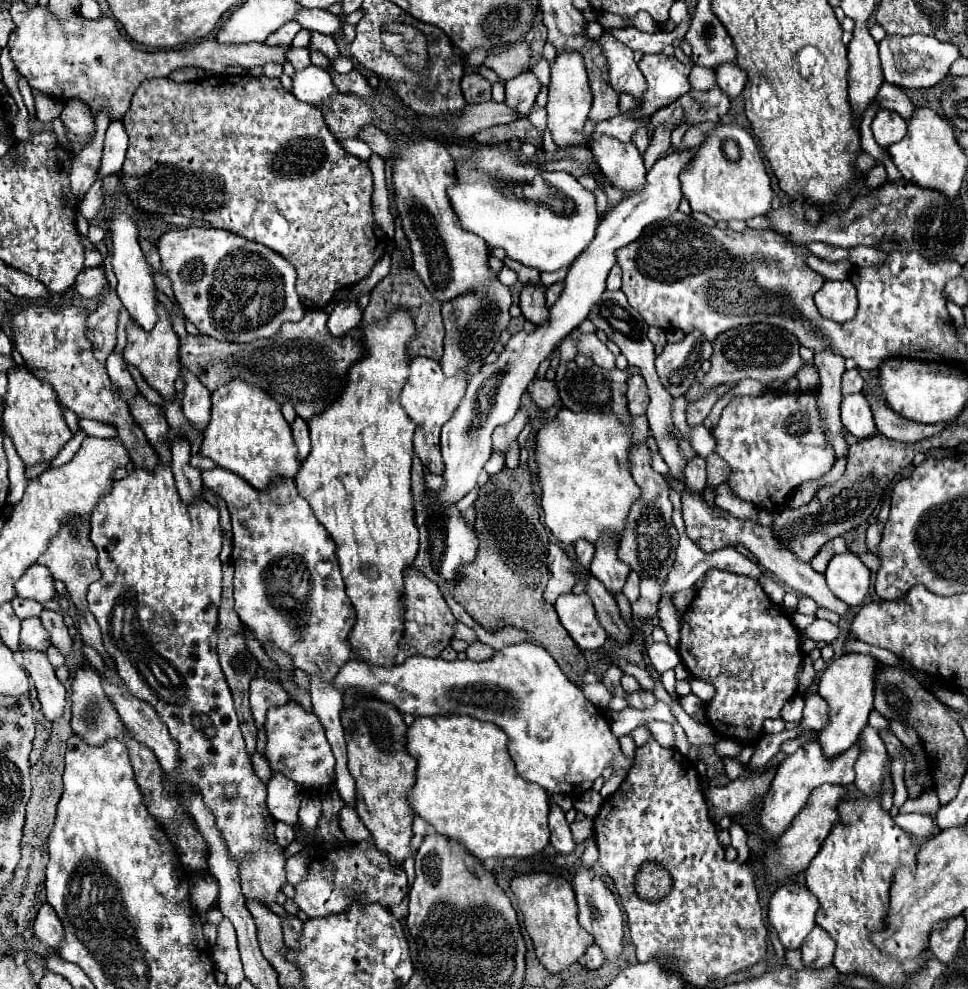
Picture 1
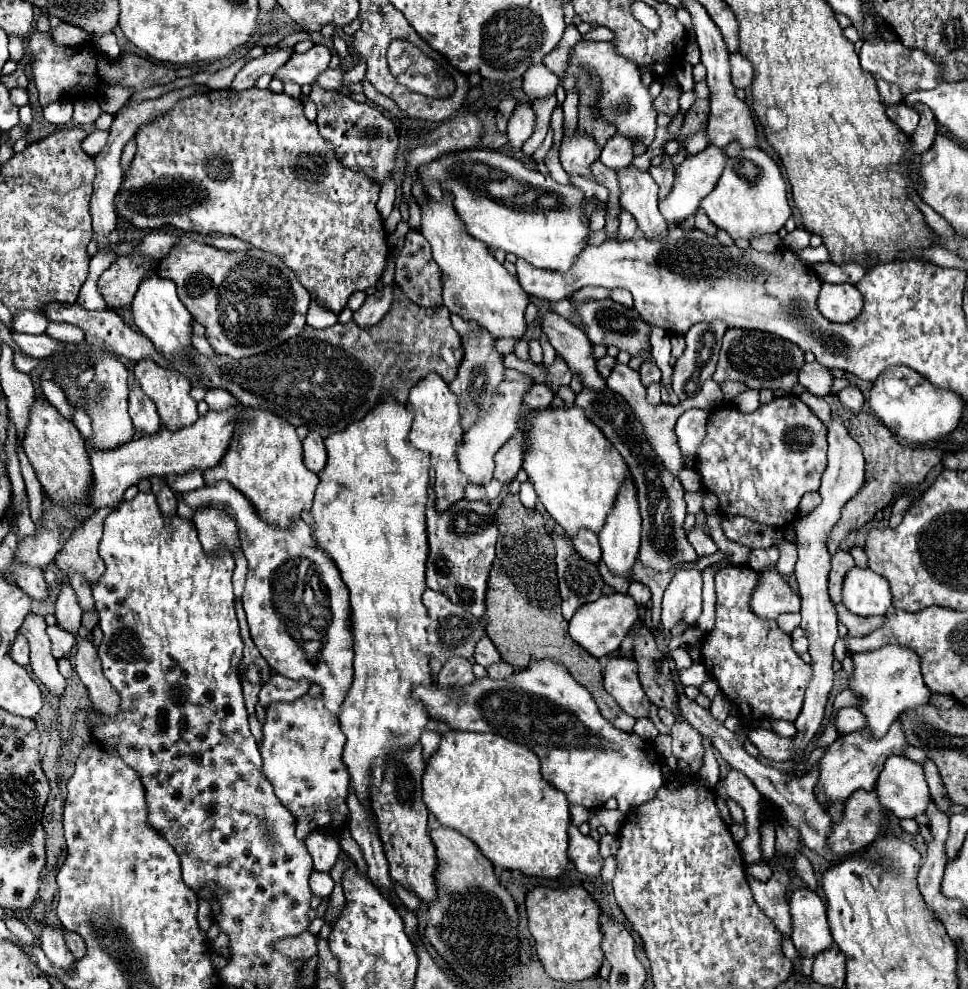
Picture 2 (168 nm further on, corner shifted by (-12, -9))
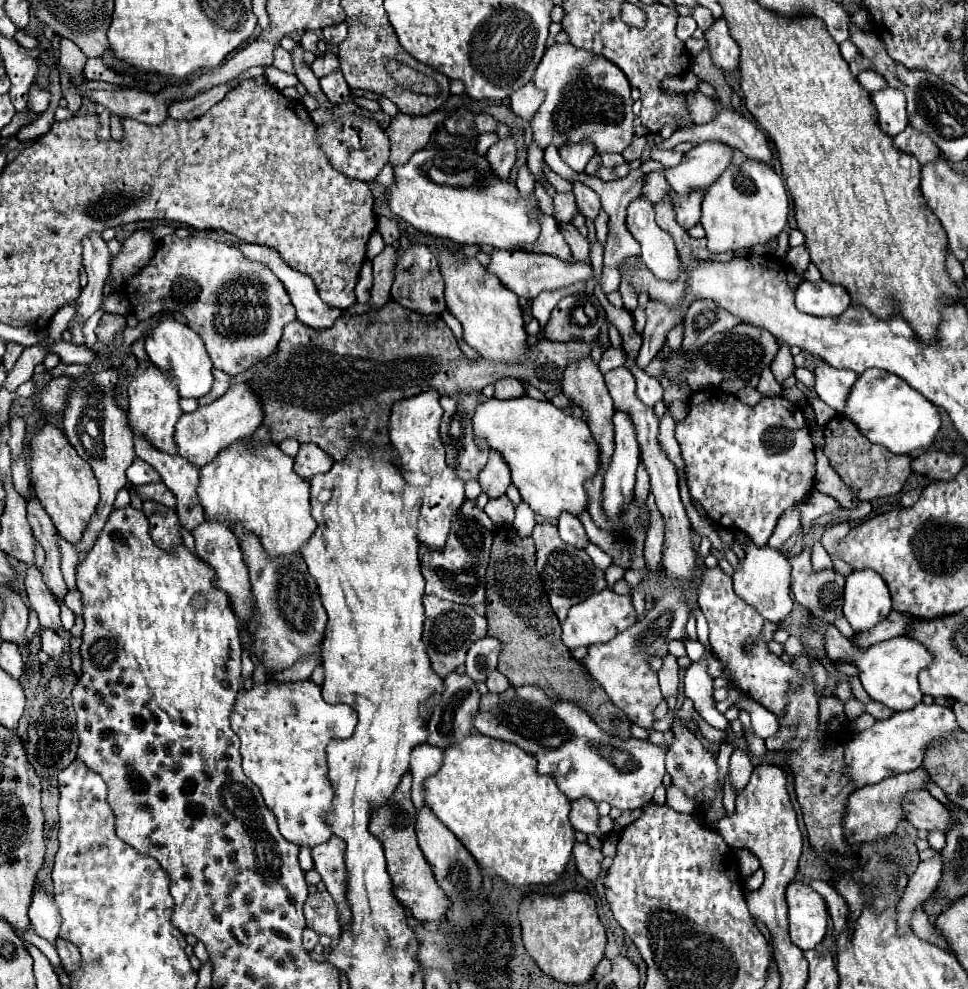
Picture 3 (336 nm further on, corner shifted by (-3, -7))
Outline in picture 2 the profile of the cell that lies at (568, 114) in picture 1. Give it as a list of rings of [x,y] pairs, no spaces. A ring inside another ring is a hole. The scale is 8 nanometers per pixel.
[[[567,132],[563,136],[561,164],[567,174],[577,174],[595,182],[589,166],[599,158],[599,154],[601,150],[597,150],[597,144],[589,136],[579,136],[577,132]]]

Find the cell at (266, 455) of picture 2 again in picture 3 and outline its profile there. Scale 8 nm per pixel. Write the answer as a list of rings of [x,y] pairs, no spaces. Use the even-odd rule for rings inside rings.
[[[254,438],[234,442],[228,450],[220,452],[212,464],[200,470],[198,496],[200,504],[204,504],[206,518],[228,526],[240,522],[260,538],[270,556],[300,552],[302,544],[316,530],[316,522],[310,516],[310,482],[296,476],[292,466],[294,458],[284,454],[278,446],[256,444]]]

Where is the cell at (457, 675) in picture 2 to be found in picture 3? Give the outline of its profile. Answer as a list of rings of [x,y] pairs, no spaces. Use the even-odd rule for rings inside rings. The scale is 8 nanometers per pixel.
[[[456,670],[450,672],[444,678],[446,690],[442,692],[442,702],[434,710],[430,722],[428,722],[428,744],[438,746],[438,748],[448,748],[458,744],[466,734],[472,730],[472,714],[478,710],[480,702],[480,692],[474,686],[474,680],[468,680],[466,674],[458,674]]]

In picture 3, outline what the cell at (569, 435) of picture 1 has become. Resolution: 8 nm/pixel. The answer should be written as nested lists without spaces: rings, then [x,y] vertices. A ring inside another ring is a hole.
[[[520,396],[512,400],[498,400],[492,398],[488,402],[482,402],[476,408],[476,414],[472,418],[476,440],[486,440],[486,444],[502,454],[506,464],[512,470],[512,482],[520,490],[520,496],[528,506],[546,520],[558,520],[562,512],[570,512],[572,516],[582,516],[588,508],[588,494],[586,494],[586,480],[596,476],[600,466],[600,446],[592,438],[592,432],[588,424],[574,416],[572,412],[566,414],[564,410],[556,408],[550,400],[532,400],[530,396]]]

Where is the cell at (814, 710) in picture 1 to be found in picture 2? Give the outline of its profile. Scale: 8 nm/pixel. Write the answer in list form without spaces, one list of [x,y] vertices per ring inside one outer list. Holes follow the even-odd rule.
[[[841,708],[837,714],[837,730],[841,734],[861,730],[861,728],[865,728],[865,724],[867,724],[867,720],[865,720],[863,712],[857,708]]]

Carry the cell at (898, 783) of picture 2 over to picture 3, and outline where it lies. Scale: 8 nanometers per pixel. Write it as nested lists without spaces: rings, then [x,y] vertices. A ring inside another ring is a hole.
[[[928,790],[910,792],[904,796],[904,820],[922,830],[942,830],[946,832],[952,818],[944,804],[940,804]]]

